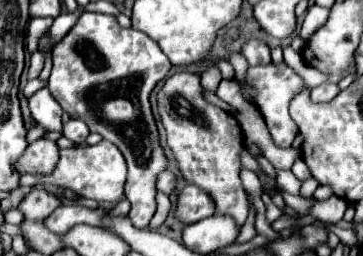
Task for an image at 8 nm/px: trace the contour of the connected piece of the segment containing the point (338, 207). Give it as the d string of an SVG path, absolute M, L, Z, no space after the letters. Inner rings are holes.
M330 196L328 200L316 201L312 208L308 210L308 214L316 220L322 222L340 222L344 212L346 212L347 201L338 198L338 196Z

